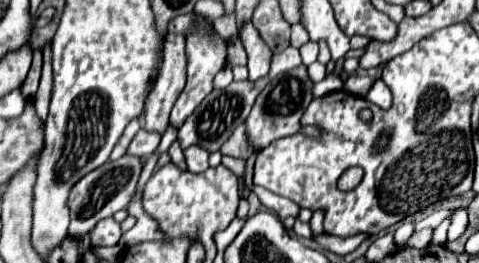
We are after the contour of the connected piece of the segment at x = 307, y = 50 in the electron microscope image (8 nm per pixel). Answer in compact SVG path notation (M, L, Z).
M306 43L300 47L300 55L302 55L302 63L310 65L316 61L318 57L318 43Z

